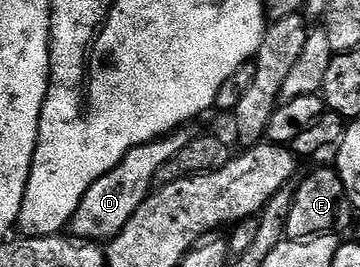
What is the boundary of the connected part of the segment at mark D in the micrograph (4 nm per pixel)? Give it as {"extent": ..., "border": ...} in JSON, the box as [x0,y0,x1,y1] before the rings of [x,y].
{"extent":[72,128,194,244],"border":[[[178,128],[163,138],[131,148],[131,152],[127,152],[127,156],[123,156],[123,160],[119,160],[119,164],[111,168],[111,172],[107,172],[99,180],[95,180],[91,188],[87,188],[79,208],[73,213],[72,237],[105,244],[116,234],[123,232],[127,220],[131,220],[131,216],[135,216],[137,209],[149,198],[159,168],[163,168],[167,160],[181,154],[183,148],[187,148],[187,144],[194,137],[194,131],[189,131],[189,128]]]}

